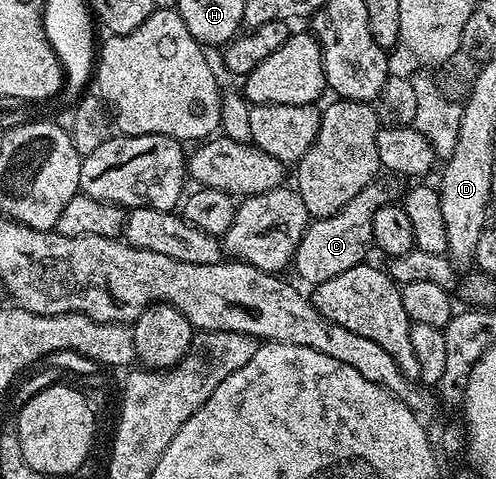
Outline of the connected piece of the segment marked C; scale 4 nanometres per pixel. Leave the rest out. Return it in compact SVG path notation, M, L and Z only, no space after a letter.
M379 186L361 189L361 193L357 193L357 197L337 213L308 222L293 260L293 271L308 285L329 281L329 277L337 277L337 273L345 273L345 269L353 269L368 258L367 250L373 247L373 217L379 207L392 202L390 193Z

